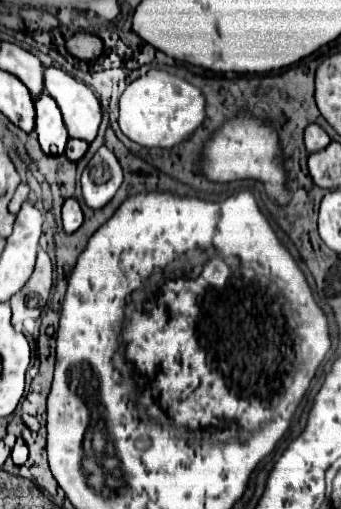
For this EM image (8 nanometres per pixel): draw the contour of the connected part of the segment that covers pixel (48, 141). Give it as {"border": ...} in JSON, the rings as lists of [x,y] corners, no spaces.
{"border":[[[43,94],[35,102],[35,108],[37,108],[35,132],[39,136],[41,150],[49,156],[61,156],[65,152],[65,144],[69,136],[61,118],[59,106],[55,106],[55,100],[49,94]]]}

